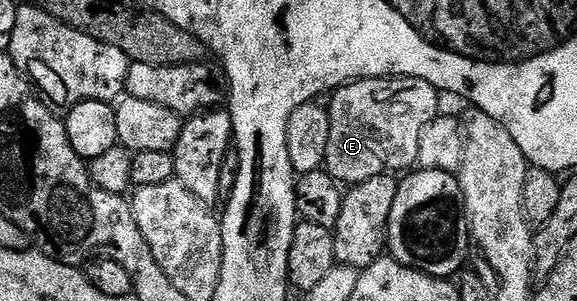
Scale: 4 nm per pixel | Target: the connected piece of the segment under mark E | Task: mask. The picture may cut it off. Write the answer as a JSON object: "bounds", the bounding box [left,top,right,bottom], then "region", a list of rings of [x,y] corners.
{"bounds":[323,76,441,186],"region":[[[409,76],[354,80],[336,89],[330,96],[332,105],[326,108],[329,141],[323,167],[344,186],[411,169],[416,164],[422,130],[441,115],[440,99],[441,93],[430,82]]]}

